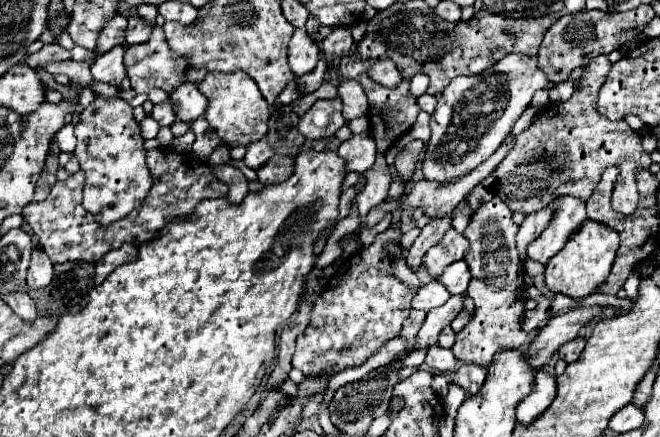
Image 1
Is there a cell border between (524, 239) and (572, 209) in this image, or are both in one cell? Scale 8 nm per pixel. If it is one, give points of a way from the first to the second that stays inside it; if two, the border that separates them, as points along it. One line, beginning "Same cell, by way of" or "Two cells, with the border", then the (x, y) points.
Two cells, with the border (527, 257), (526, 248), (544, 232), (554, 217), (554, 209), (551, 205)

